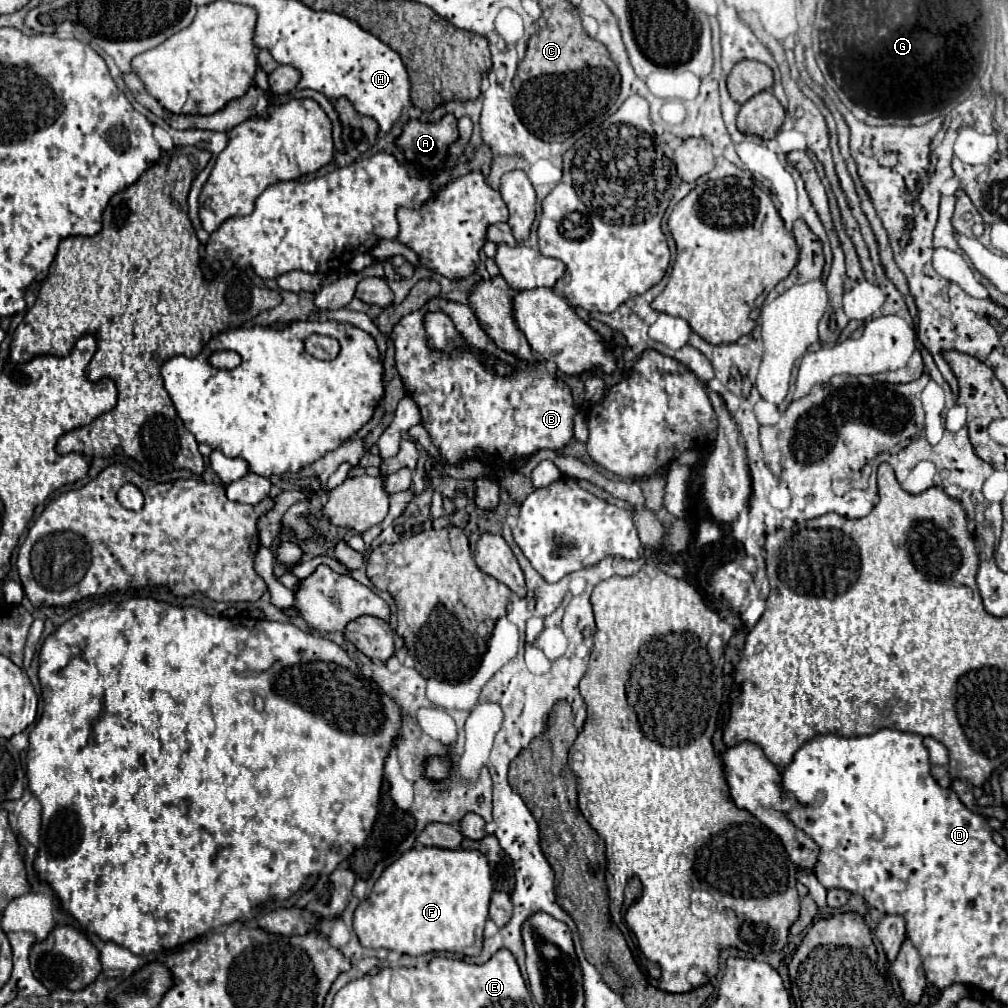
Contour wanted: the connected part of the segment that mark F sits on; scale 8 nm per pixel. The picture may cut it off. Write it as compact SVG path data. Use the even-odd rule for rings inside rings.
M411 848L381 872L369 898L355 910L353 930L365 948L387 948L411 956L441 950L477 956L491 892L489 864L481 852Z

